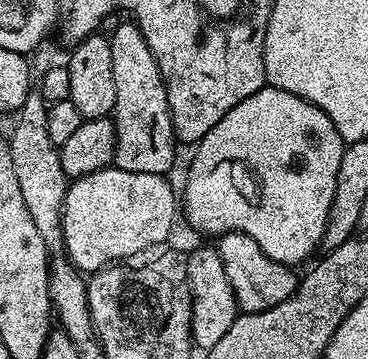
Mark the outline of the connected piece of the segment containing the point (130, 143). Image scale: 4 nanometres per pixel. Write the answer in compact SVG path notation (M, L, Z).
M133 21L122 22L109 35L112 48L112 80L116 80L114 127L116 152L114 166L124 172L169 175L174 166L174 125L170 119L168 96L156 56L148 48L148 40Z

